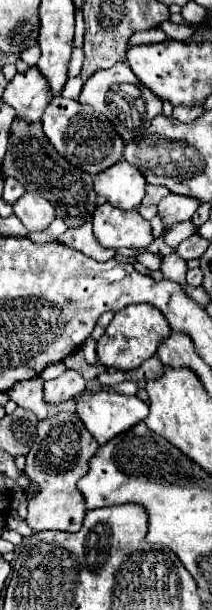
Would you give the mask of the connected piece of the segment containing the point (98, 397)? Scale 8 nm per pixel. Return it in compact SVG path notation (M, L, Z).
M111 388L107 390L85 390L83 394L75 396L75 414L79 416L79 420L83 422L83 426L91 432L91 436L103 444L103 442L109 442L113 436L129 430L131 426L135 426L137 422L141 422L147 414L149 414L149 406L145 402L141 402L137 396L125 396L125 394L119 394Z

